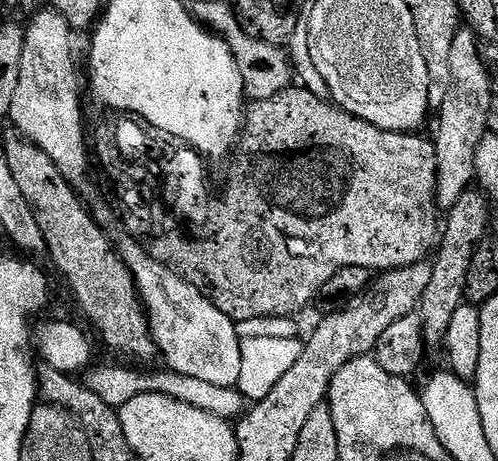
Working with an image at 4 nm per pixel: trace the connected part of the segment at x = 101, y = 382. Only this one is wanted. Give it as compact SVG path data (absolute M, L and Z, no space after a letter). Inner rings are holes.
M126 363L118 364L122 365L95 364L84 373L84 384L88 387L88 391L100 395L100 399L113 409L124 407L124 403L136 399L136 395L155 393L168 395L168 399L176 399L189 405L198 405L201 409L207 409L210 413L216 413L227 419L241 418L247 412L247 398L243 397L242 392L236 387L215 387L212 383L204 383L204 379L192 379L192 375L180 375L165 367L159 368L159 373L140 373L136 370L139 368Z

